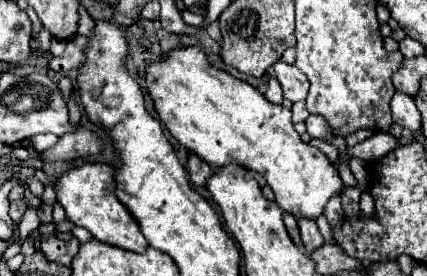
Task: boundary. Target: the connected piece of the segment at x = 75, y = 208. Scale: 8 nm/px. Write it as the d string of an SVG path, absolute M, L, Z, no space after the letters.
M84 164L80 168L72 168L54 182L56 200L66 212L66 218L86 228L96 240L104 244L112 244L124 250L142 252L148 248L148 242L138 232L138 226L128 210L124 210L122 202L114 194L114 168L108 164Z

